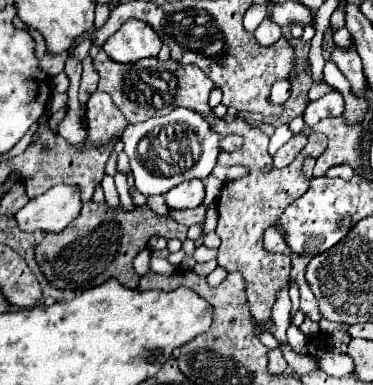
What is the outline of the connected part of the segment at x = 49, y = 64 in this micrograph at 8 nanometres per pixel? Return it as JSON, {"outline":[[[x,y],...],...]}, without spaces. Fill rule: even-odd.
{"outline":[[[67,53],[63,55],[45,55],[41,61],[39,61],[39,67],[41,71],[45,71],[49,77],[55,77],[63,71],[63,65],[65,65],[65,59],[67,59]]]}

